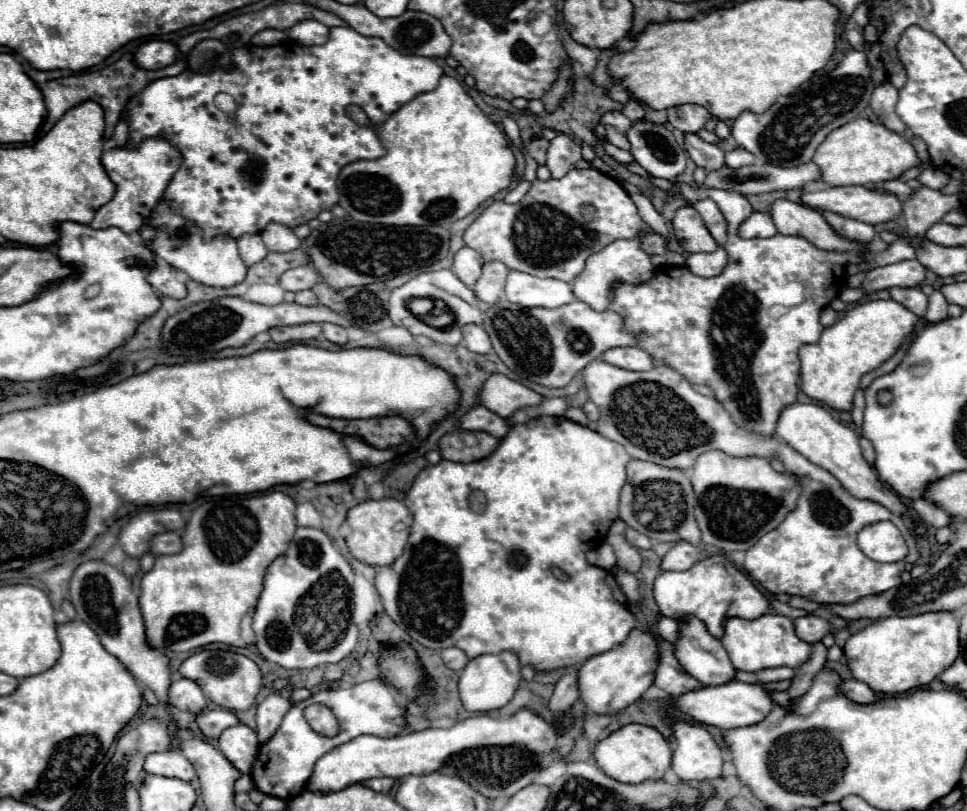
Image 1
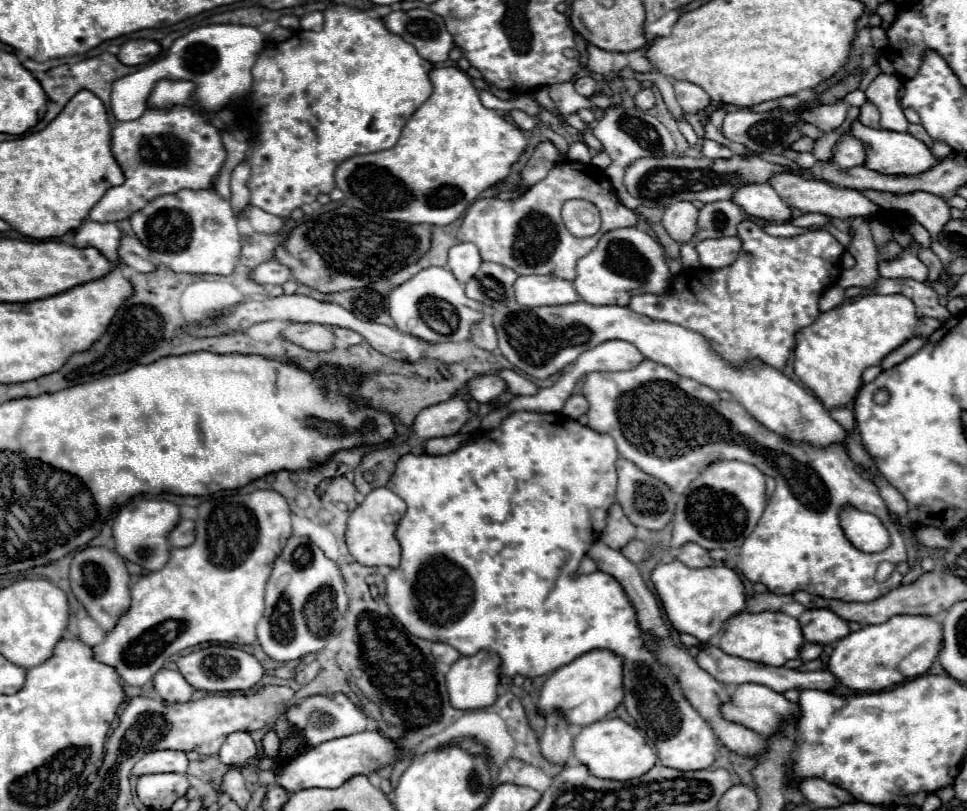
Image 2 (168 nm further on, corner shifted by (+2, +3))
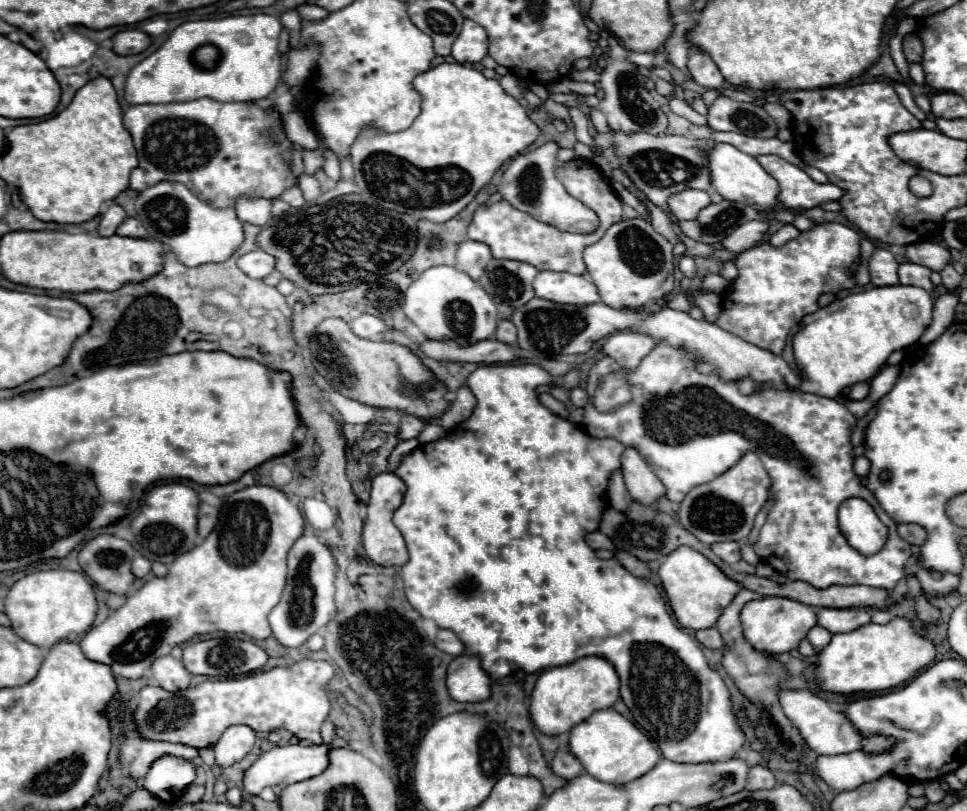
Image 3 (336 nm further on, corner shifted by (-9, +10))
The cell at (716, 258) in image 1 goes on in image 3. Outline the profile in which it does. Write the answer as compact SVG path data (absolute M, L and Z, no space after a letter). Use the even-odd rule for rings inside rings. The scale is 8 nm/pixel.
M753 220L753 222L745 222L741 224L733 234L729 234L721 246L725 250L729 250L733 256L739 256L741 252L753 248L763 236L765 236L765 230L767 230L767 224L765 222L759 222L759 220Z

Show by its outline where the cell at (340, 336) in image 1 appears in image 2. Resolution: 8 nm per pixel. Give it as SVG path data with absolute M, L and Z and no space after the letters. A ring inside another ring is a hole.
M336 327L336 329L334 329L334 335L336 335L336 339L338 339L338 343L340 343L342 347L358 345L358 343L364 341L364 337L362 337L360 333L350 331L350 329L340 329L340 327Z

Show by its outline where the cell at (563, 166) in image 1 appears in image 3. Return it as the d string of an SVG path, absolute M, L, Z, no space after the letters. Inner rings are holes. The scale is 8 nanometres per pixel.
M547 142L537 150L519 154L509 164L497 190L503 194L503 200L507 200L517 210L529 212L531 216L547 224L553 224L559 230L581 232L581 234L595 232L595 228L599 228L599 216L595 216L595 212L591 212L587 204L583 204L581 200L575 200L553 174L553 166L557 164L557 152L559 152L559 144Z

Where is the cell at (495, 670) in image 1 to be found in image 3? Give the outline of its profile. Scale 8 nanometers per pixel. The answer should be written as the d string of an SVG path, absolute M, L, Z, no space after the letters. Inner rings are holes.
M461 654L453 658L447 670L447 688L453 700L483 702L491 698L491 678L483 672L481 660L475 654Z

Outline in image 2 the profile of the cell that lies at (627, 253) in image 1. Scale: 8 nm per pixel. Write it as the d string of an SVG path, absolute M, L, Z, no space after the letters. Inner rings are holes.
M628 227L628 229L614 229L614 231L604 233L600 237L598 245L586 257L582 257L578 261L578 277L574 281L574 287L576 287L578 295L582 297L582 301L592 303L592 305L628 305L632 295L644 293L644 291L654 293L654 295L662 295L668 291L670 283L672 283L672 273L666 265L662 245L646 231L636 229L636 227Z

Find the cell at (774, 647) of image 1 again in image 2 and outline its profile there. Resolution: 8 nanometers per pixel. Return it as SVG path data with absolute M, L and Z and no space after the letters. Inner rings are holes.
M762 611L762 613L736 613L726 621L726 627L720 635L720 649L728 655L764 663L764 665L774 665L780 667L790 659L798 657L800 647L804 645L802 629L798 619L786 615L786 613L772 613L772 611Z

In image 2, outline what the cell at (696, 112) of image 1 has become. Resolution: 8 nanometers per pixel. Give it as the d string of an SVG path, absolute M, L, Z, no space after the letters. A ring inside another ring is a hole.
M674 79L672 85L676 91L676 99L684 113L698 113L698 109L706 109L710 105L708 93L702 87L698 87L696 83Z

